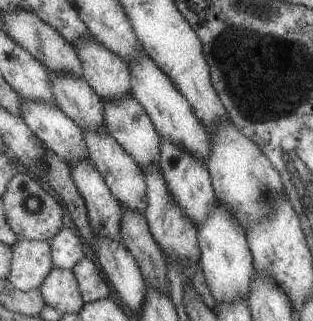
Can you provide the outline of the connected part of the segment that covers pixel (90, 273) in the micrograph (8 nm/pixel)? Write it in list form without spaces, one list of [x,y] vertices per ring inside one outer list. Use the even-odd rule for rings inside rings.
[[[84,257],[83,260],[80,260],[80,264],[72,268],[72,272],[78,278],[84,302],[92,303],[112,296],[114,288],[110,286],[110,282],[106,280],[102,269],[98,268],[94,260]]]

